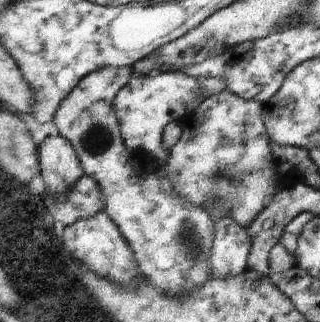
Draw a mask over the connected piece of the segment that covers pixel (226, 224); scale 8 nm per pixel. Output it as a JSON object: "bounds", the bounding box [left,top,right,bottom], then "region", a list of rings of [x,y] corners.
{"bounds":[210,217,250,279],"region":[[[231,217],[219,219],[215,223],[210,250],[211,279],[237,276],[248,269],[246,262],[250,248],[245,227],[239,226]]]}

